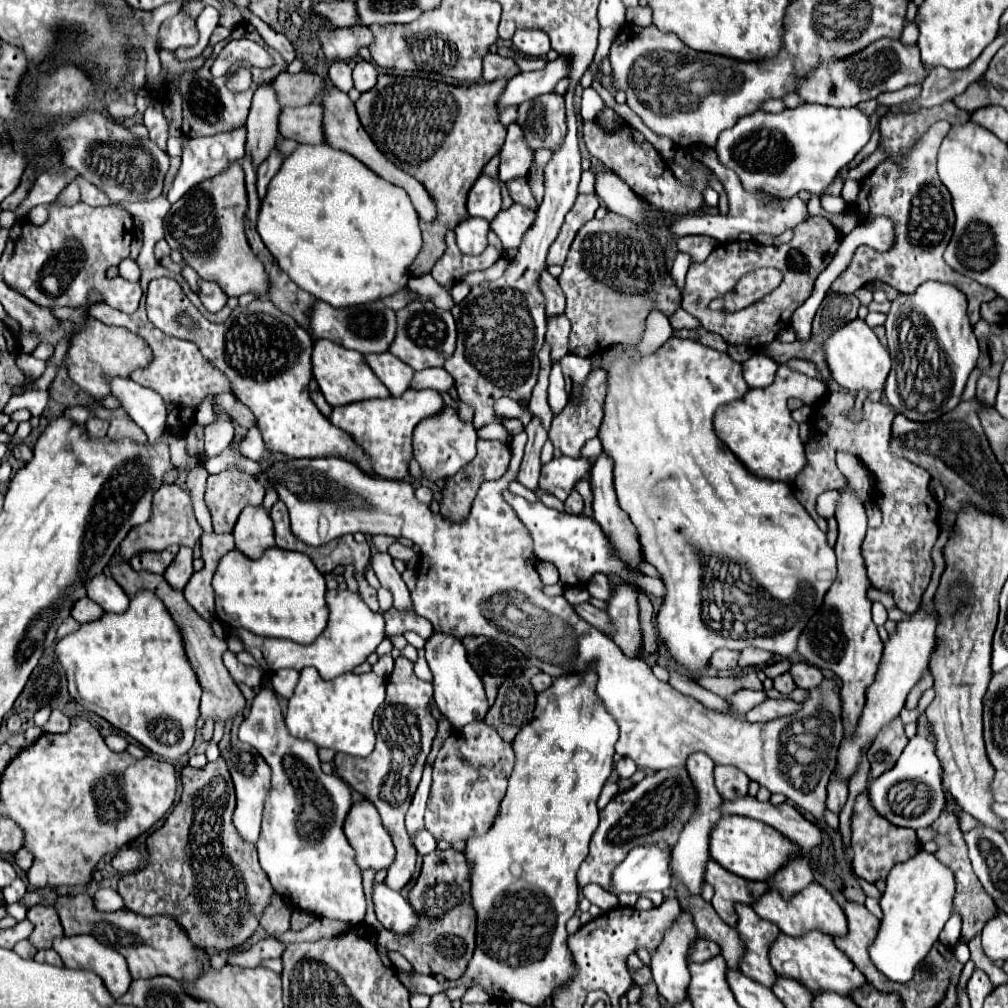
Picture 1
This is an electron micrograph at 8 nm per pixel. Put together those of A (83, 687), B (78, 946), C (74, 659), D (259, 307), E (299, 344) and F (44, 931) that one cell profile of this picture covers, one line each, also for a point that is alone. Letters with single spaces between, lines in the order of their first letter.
A C
B
D E
F

